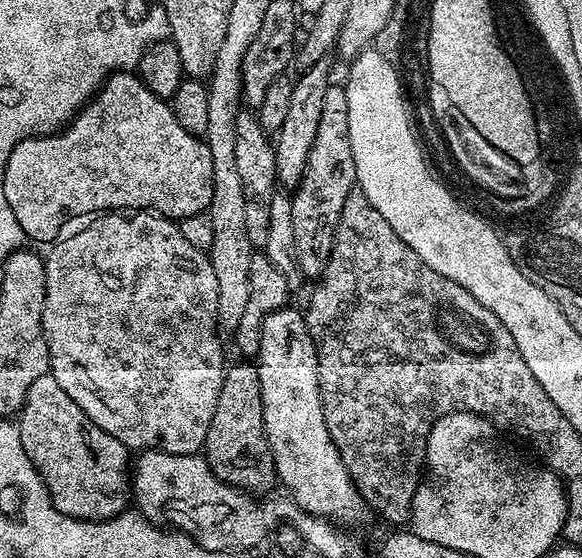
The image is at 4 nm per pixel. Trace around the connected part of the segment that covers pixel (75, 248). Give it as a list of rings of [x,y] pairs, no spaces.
[[[109,211],[93,216],[87,224],[88,223],[89,225],[86,226],[85,229],[80,229],[77,233],[70,234],[69,237],[67,237],[67,235],[61,236],[59,240],[49,248],[53,249],[50,250],[49,253],[46,253],[44,257],[46,299],[42,307],[42,331],[44,332],[46,347],[48,348],[49,370],[54,375],[54,379],[58,379],[58,384],[62,387],[62,391],[66,391],[66,395],[70,395],[70,399],[74,399],[74,403],[78,403],[78,407],[82,407],[82,411],[86,411],[88,418],[98,427],[102,427],[102,431],[106,431],[106,435],[114,435],[114,439],[118,439],[118,443],[125,445],[129,451],[157,449],[163,453],[173,453],[174,455],[199,454],[204,447],[206,431],[210,431],[210,419],[214,419],[214,407],[218,407],[218,391],[222,391],[222,379],[224,378],[224,371],[226,368],[224,349],[220,346],[221,334],[218,332],[216,323],[216,312],[218,311],[218,278],[214,275],[212,258],[208,253],[198,251],[198,247],[193,247],[193,245],[182,236],[180,226],[173,218],[161,217],[159,213],[153,213],[151,211]]]

